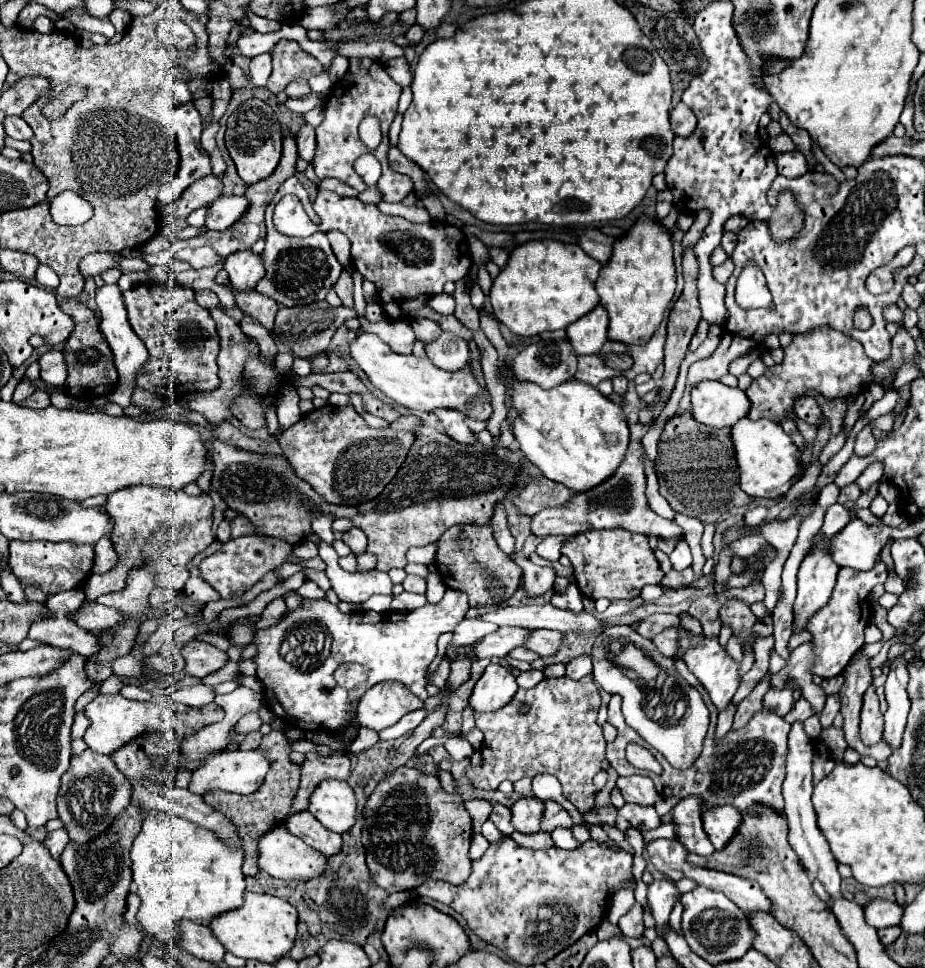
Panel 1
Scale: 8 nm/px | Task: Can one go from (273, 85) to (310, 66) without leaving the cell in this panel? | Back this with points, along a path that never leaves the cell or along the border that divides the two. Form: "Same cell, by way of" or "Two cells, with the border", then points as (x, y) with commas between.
Same cell, by way of (290, 71)

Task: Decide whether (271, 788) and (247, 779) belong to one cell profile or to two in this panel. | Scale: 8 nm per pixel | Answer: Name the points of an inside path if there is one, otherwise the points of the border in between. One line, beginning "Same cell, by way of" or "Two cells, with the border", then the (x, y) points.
Two cells, with the border (211, 794), (217, 790), (240, 795), (255, 793), (260, 788), (260, 785), (264, 783), (270, 768), (270, 762), (265, 752), (260, 751), (258, 748)

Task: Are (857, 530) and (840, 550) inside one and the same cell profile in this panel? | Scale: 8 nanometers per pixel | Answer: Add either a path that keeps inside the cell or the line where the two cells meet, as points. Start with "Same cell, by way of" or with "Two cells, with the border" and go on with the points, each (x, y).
Same cell, by way of (846, 550)

